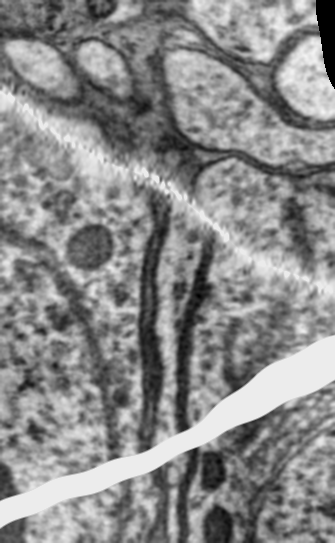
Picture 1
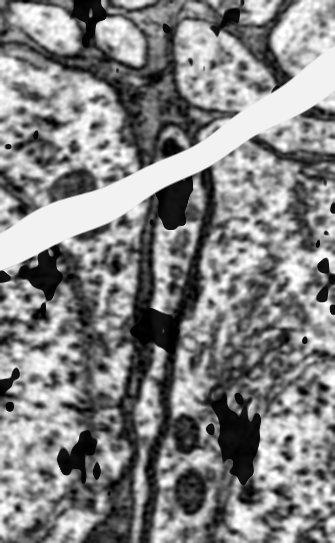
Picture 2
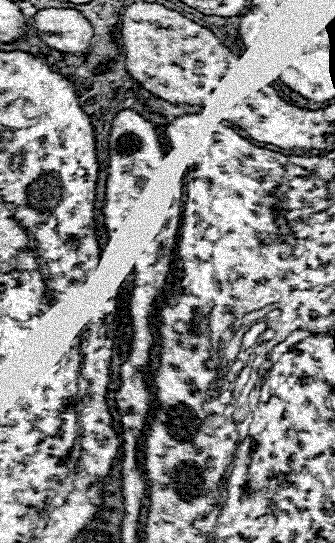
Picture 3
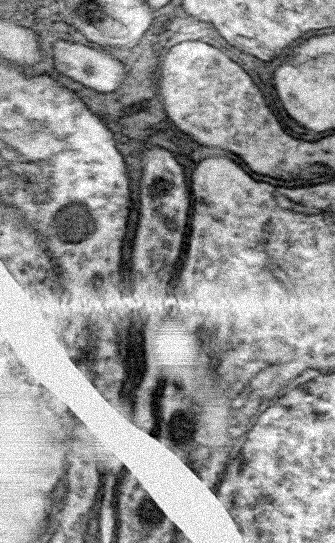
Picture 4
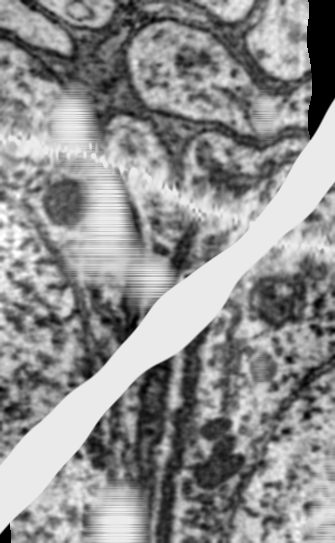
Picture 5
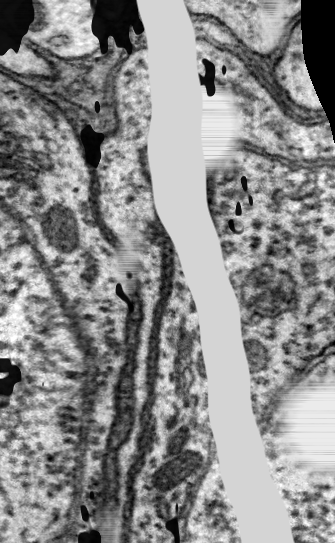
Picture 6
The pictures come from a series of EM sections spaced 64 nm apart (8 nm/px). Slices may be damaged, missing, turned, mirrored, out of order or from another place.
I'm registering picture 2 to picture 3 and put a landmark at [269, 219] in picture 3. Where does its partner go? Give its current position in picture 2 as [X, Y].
[289, 226]

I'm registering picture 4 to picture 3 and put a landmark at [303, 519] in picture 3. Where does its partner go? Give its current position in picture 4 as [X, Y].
[283, 542]

